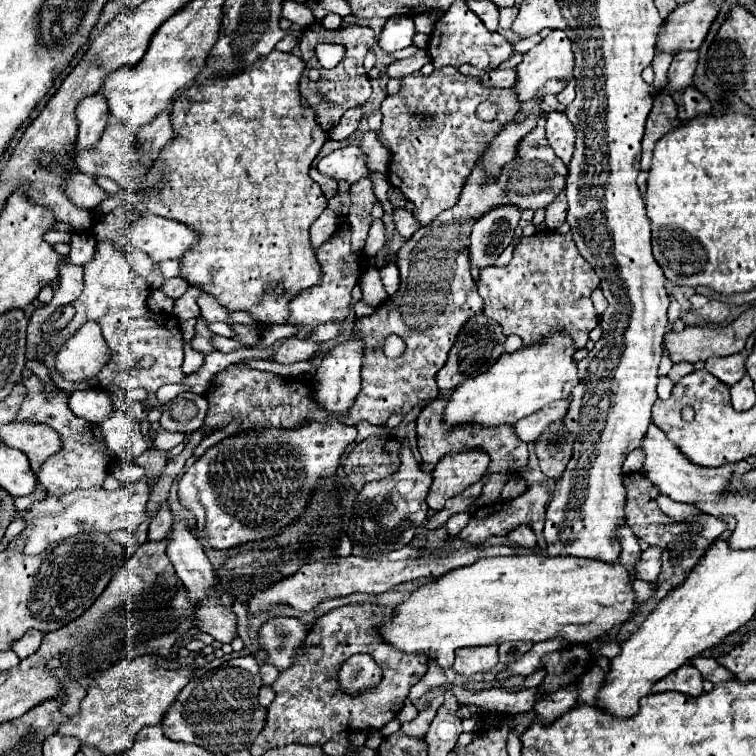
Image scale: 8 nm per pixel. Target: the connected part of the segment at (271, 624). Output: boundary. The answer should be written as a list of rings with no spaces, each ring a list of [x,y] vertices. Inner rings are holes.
[[[272,618],[260,628],[260,646],[268,652],[266,662],[274,664],[278,670],[284,670],[292,664],[296,650],[300,650],[300,642],[308,628],[296,618]]]

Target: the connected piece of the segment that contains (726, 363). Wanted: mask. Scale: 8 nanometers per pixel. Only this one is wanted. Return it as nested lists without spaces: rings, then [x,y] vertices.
[[[742,354],[728,356],[728,358],[710,358],[710,360],[706,360],[706,370],[712,376],[716,376],[720,382],[732,386],[746,374],[744,362],[746,362],[746,358]]]

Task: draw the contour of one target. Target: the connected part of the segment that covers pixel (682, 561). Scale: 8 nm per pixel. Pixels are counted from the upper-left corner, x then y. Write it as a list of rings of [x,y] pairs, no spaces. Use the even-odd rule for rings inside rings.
[[[640,472],[626,474],[624,476],[624,488],[628,492],[628,498],[626,498],[628,520],[626,520],[626,524],[632,528],[632,532],[640,540],[644,540],[650,546],[660,546],[662,548],[662,570],[660,570],[660,576],[652,582],[656,586],[656,592],[638,608],[638,612],[632,616],[632,620],[628,620],[624,626],[620,626],[620,632],[618,632],[618,636],[614,636],[612,642],[606,642],[604,646],[600,646],[598,654],[606,656],[606,658],[614,658],[618,654],[616,646],[622,644],[632,634],[634,628],[640,628],[642,620],[648,616],[648,612],[652,612],[652,608],[662,600],[662,596],[666,596],[666,592],[670,592],[674,586],[684,582],[684,578],[700,562],[700,558],[710,548],[710,544],[716,538],[720,538],[726,532],[726,528],[728,528],[724,520],[720,520],[716,516],[708,516],[708,514],[700,514],[700,520],[692,518],[692,520],[684,520],[684,522],[674,522],[656,504],[656,496],[660,494],[660,490]]]

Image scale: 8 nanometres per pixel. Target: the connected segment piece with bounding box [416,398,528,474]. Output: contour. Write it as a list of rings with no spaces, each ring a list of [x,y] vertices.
[[[436,398],[432,400],[418,416],[416,426],[418,426],[418,450],[422,456],[422,472],[432,474],[434,466],[448,454],[458,454],[466,450],[482,450],[490,456],[490,466],[488,472],[510,472],[510,474],[522,474],[526,472],[528,464],[528,446],[518,440],[512,432],[512,426],[496,426],[496,428],[480,428],[474,424],[464,424],[454,430],[446,430],[442,422],[442,410],[444,410],[446,398]]]

